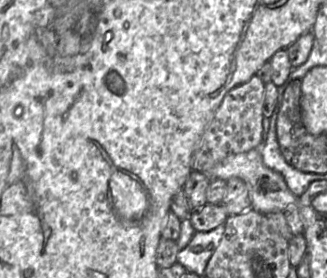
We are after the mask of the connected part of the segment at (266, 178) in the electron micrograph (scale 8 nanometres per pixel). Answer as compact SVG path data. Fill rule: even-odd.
M258 148L230 155L203 173L206 174L210 180L222 179L228 181L234 177L242 179L249 190L251 208L263 214L285 212L293 202L299 204L299 200L309 200L304 196L298 197L294 195L288 188L282 174L271 170L264 165L260 149Z

